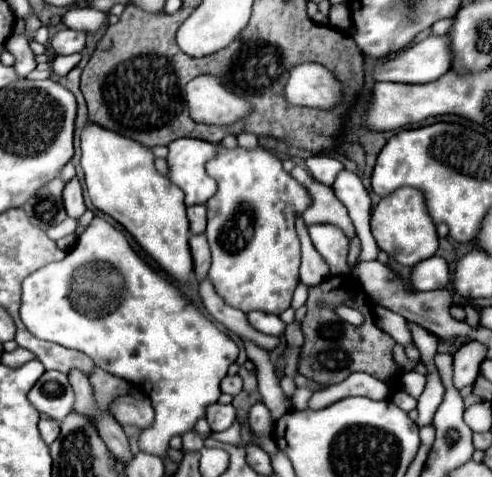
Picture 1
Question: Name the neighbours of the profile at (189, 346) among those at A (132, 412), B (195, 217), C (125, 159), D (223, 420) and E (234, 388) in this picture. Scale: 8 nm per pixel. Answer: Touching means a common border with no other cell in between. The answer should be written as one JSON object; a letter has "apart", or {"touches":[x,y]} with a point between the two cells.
{"A":{"touches":[154,413]},"B":"apart","C":{"touches":[171,278]},"D":{"touches":[208,406]},"E":{"touches":[221,381]}}

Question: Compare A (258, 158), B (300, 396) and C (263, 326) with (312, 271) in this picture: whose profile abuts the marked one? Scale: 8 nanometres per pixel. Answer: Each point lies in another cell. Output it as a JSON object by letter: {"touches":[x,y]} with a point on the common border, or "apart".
{"A":{"touches":[299,246]},"B":"apart","C":"apart"}

